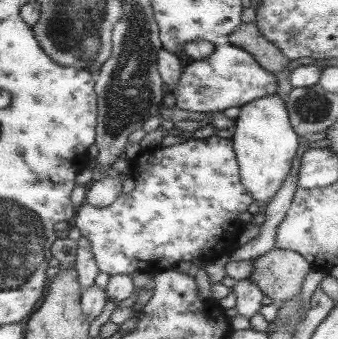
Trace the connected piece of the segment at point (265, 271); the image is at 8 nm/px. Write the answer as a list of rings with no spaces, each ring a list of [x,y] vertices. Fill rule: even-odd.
[[[277,248],[269,250],[267,254],[253,262],[255,262],[255,271],[251,279],[247,280],[251,280],[267,297],[278,303],[293,300],[297,295],[301,295],[303,282],[313,268],[305,256],[293,250],[278,250]]]

